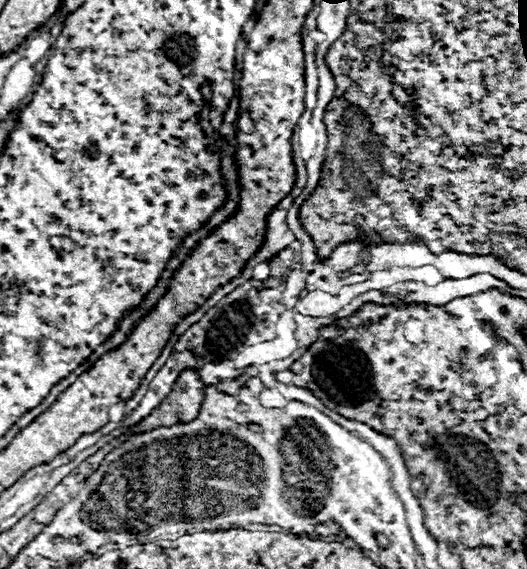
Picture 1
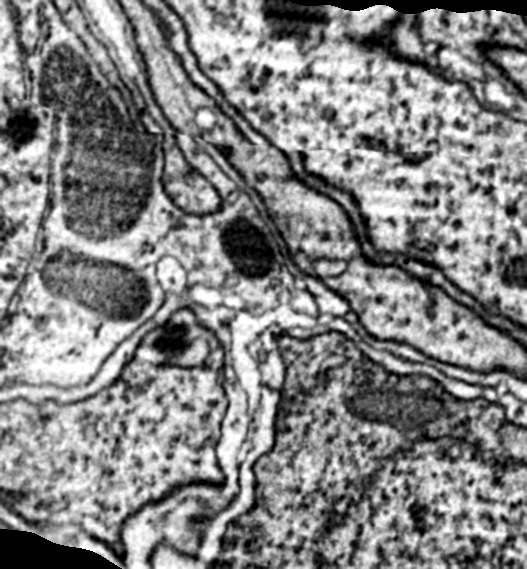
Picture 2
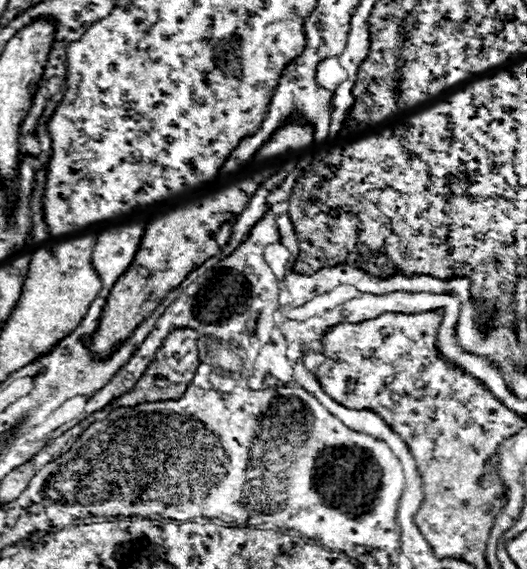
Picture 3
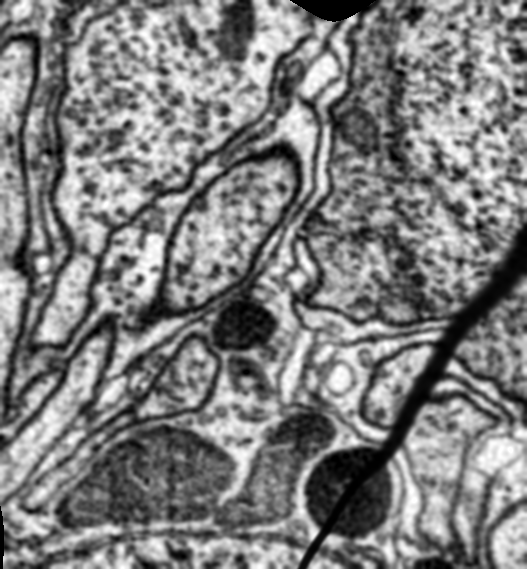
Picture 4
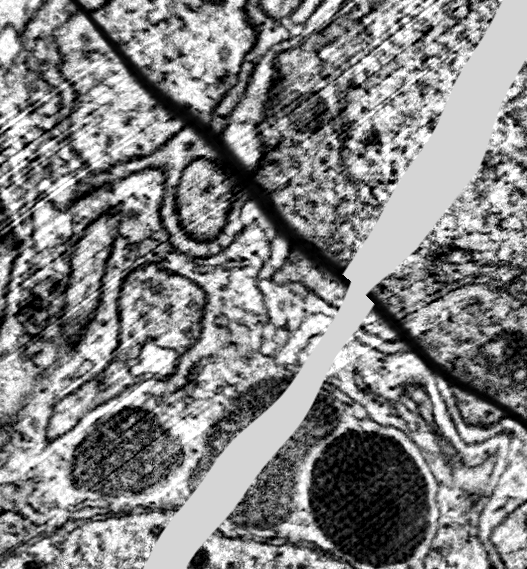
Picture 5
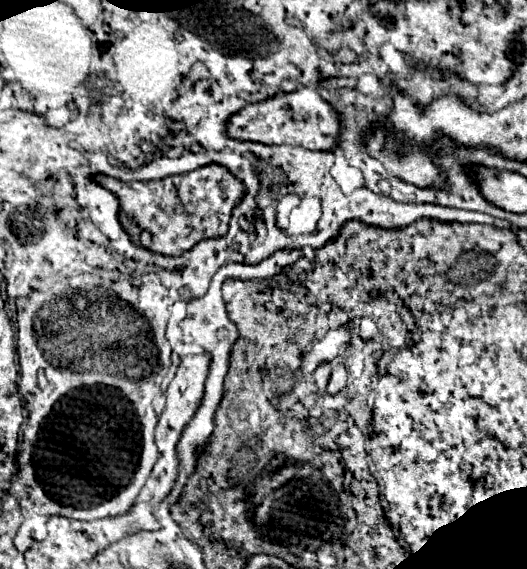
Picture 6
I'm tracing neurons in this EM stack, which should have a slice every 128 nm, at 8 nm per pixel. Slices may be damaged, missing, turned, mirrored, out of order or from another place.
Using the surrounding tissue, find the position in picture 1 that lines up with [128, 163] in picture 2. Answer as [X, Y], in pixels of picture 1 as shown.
[173, 457]

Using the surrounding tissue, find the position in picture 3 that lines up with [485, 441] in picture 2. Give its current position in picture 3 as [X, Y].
[394, 76]

